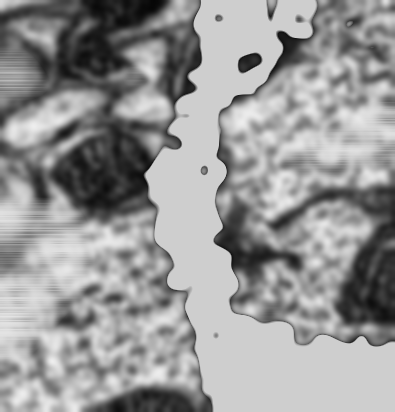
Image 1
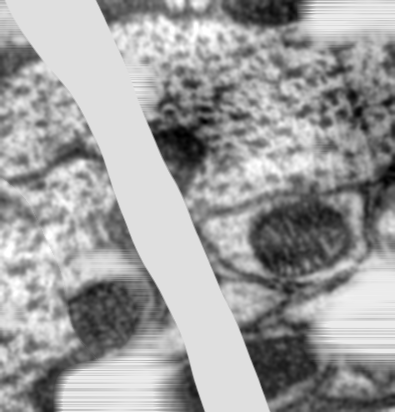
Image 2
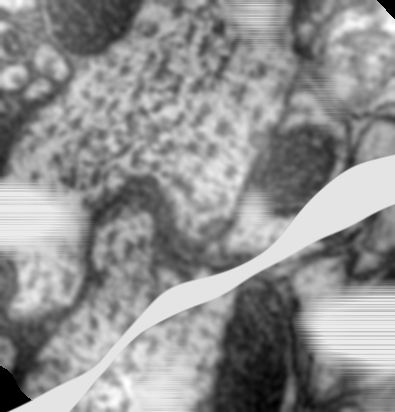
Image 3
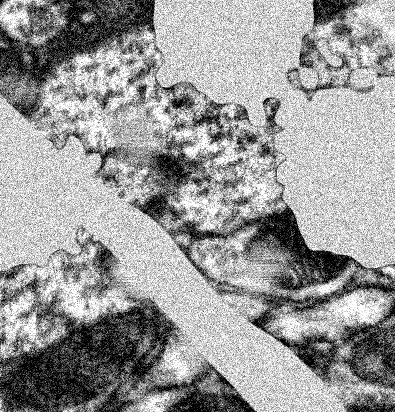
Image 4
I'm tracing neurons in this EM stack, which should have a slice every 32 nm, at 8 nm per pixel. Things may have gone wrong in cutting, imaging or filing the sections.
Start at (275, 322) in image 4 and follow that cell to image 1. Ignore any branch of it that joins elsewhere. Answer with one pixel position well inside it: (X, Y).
(43, 118)

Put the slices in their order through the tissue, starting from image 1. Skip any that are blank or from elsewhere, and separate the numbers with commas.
1, 2, 3, 4

